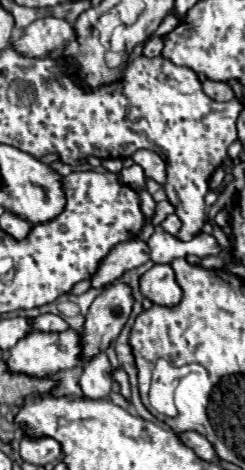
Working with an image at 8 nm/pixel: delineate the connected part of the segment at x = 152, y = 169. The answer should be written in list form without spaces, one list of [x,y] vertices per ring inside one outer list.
[[[138,149],[134,155],[132,155],[134,163],[138,163],[146,177],[148,179],[154,179],[158,183],[164,183],[166,181],[166,163],[162,161],[162,157],[150,149]]]

